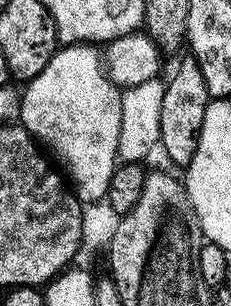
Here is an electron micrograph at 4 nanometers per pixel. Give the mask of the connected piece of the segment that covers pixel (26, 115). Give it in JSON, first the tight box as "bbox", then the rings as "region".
{"bbox":[20,44,123,205],"region":[[[69,44],[59,48],[47,63],[42,73],[27,82],[20,100],[21,126],[31,132],[36,141],[53,157],[70,180],[73,194],[81,204],[89,205],[107,196],[110,177],[118,163],[121,121],[121,101],[123,94],[108,78],[99,50],[91,44]]]}

